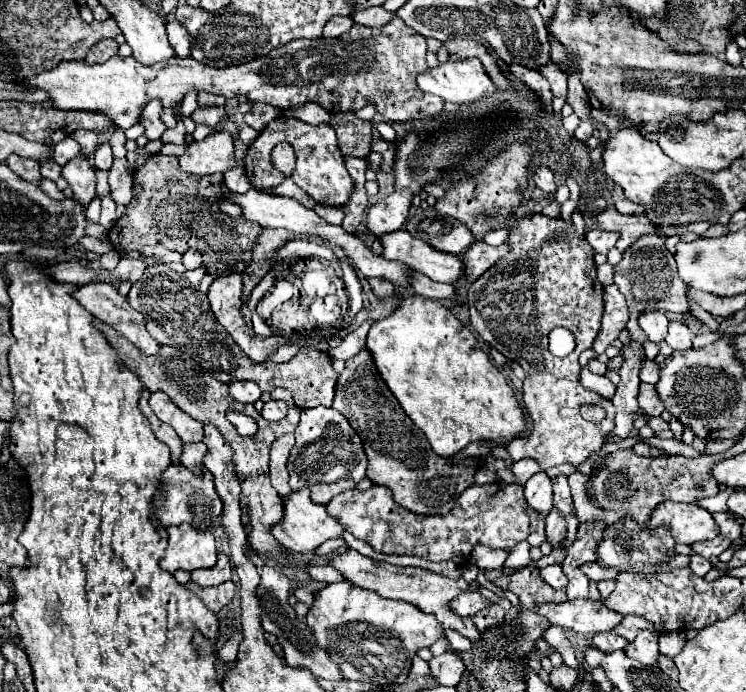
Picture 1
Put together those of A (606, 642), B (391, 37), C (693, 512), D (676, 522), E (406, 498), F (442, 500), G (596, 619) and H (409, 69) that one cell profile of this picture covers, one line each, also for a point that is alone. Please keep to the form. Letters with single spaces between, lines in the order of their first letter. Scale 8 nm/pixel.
A
B H
C D
E F
G

